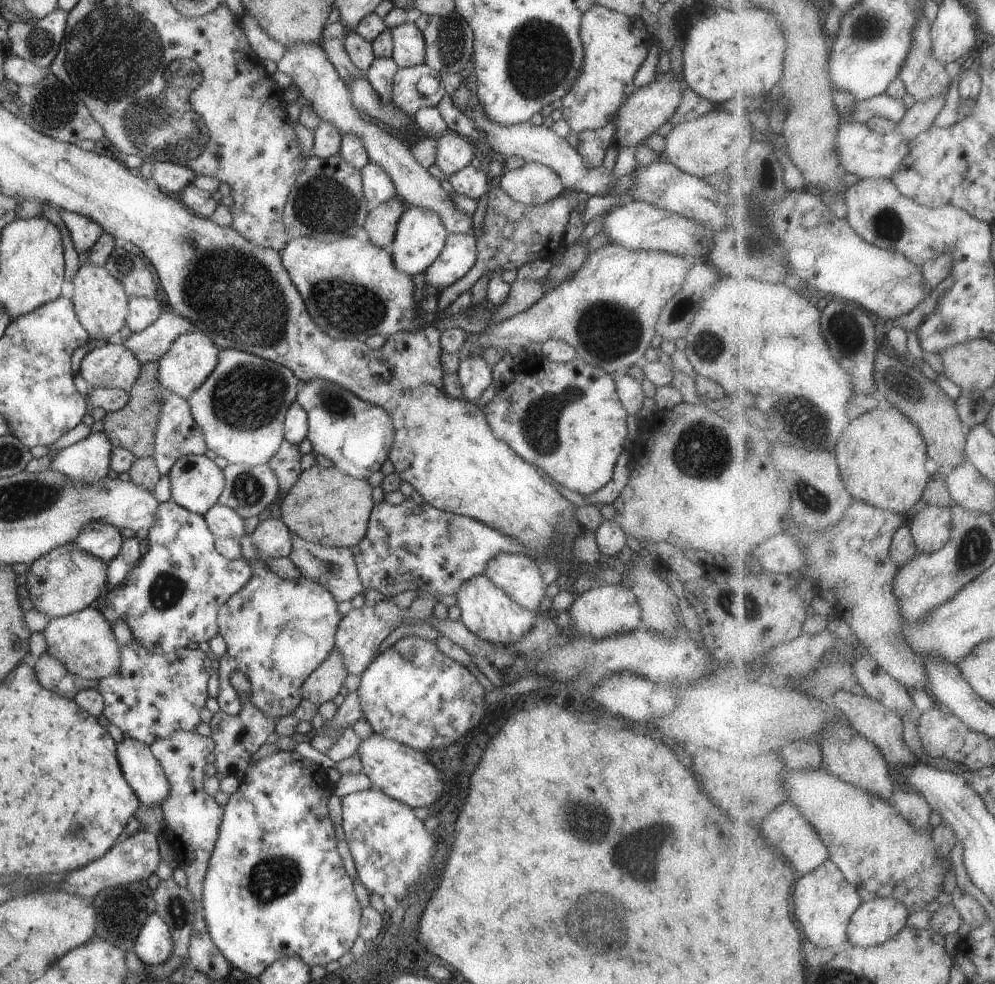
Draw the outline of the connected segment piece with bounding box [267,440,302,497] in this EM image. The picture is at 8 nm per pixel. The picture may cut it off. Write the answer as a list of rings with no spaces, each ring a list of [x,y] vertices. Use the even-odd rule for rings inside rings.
[[[282,442],[280,449],[267,463],[279,481],[279,494],[283,497],[292,489],[301,474],[302,454],[298,446],[290,442]]]

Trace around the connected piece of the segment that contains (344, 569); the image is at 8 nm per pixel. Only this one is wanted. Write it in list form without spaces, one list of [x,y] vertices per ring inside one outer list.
[[[294,534],[292,536],[293,548],[288,558],[296,566],[300,576],[324,586],[338,603],[352,601],[358,594],[365,591],[359,578],[354,554],[350,548],[318,545],[304,541]]]

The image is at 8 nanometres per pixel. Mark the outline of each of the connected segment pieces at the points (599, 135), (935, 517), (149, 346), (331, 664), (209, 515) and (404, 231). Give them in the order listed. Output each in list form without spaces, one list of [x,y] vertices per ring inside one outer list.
[[[614,118],[607,126],[595,130],[584,130],[577,134],[579,142],[577,152],[585,159],[587,165],[597,167],[602,165],[606,150],[612,145],[617,124]]]
[[[929,505],[918,513],[911,528],[919,552],[935,554],[946,548],[953,538],[954,520],[952,507]]]
[[[162,312],[161,316],[144,331],[132,333],[128,340],[117,340],[141,363],[160,361],[172,344],[181,336],[190,333],[192,325],[176,312]]]
[[[334,648],[330,657],[305,679],[301,687],[302,699],[309,700],[317,707],[333,701],[341,692],[342,680],[348,675],[340,654]]]
[[[217,503],[203,515],[204,521],[215,539],[238,539],[246,535],[245,519],[236,510]]]
[[[408,206],[397,223],[394,241],[385,250],[391,255],[395,268],[403,274],[414,277],[424,273],[440,257],[448,232],[435,211],[416,206]]]

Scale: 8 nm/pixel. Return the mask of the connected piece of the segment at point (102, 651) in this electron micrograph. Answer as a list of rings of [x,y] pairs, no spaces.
[[[95,605],[64,617],[51,618],[41,634],[46,640],[47,652],[75,676],[100,681],[119,670],[121,646],[114,637],[111,623]]]

